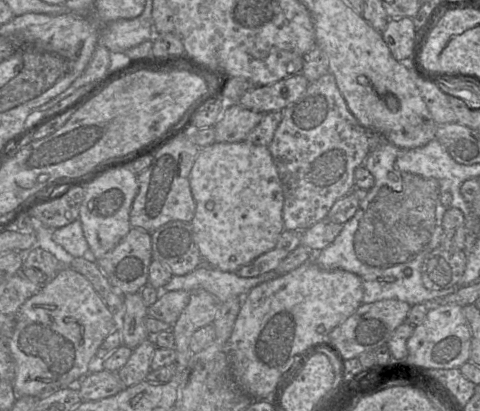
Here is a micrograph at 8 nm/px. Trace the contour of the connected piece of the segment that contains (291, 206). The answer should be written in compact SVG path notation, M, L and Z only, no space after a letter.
M330 72L321 76L314 82L311 82L306 90L306 92L295 102L291 103L283 110L278 110L283 112L283 118L278 125L273 140L268 146L270 153L272 155L273 161L277 167L279 178L282 183L284 205L283 205L283 221L284 229L286 230L306 230L315 223L321 221L327 217L329 210L334 205L334 203L347 195L350 191L355 188L354 172L357 167L363 165L364 160L368 153L370 152L370 132L366 130L353 116L349 110L347 103L342 96L334 75Z

